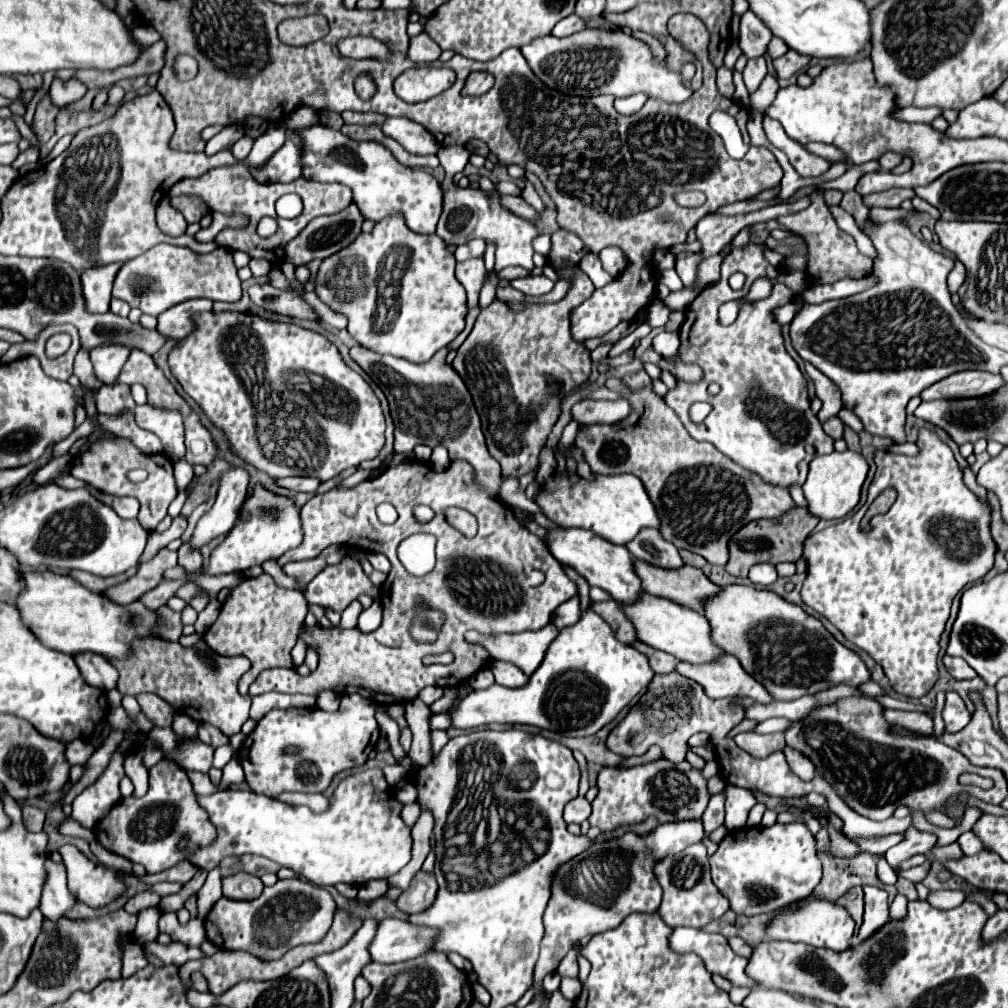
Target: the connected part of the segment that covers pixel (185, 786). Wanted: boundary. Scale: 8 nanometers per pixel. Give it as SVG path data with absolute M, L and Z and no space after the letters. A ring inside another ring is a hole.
M162 760L150 768L150 788L146 796L120 800L96 826L96 838L110 852L142 864L148 874L158 874L188 860L198 848L210 846L216 840L216 828L208 812L200 808L188 774L174 762ZM184 838L186 848L180 848Z

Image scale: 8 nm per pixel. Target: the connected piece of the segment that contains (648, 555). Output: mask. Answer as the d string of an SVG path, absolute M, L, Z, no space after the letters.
M652 530L640 532L640 536L636 536L636 540L632 540L632 544L628 544L626 548L632 552L632 556L636 560L642 560L642 562L658 566L658 568L676 570L676 568L684 566L680 554L678 554L678 548L674 544L666 542L658 532L652 532Z

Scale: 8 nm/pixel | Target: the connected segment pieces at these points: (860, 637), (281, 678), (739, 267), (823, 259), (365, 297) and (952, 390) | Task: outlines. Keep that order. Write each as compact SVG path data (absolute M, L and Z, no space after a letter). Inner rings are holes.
M920 430L920 436L918 436L918 448L920 448L920 454L910 458L910 456L902 456L902 454L892 454L892 452L876 452L876 476L870 484L870 490L868 490L868 500L866 504L850 518L846 518L844 522L838 522L834 526L828 526L816 534L812 534L806 544L804 544L804 554L802 558L806 560L808 564L808 576L804 580L804 586L802 586L802 600L806 606L810 606L812 610L816 610L818 614L822 614L826 620L830 620L852 644L856 644L858 648L862 648L864 652L868 652L886 672L892 688L898 692L898 694L904 694L904 696L910 696L910 698L922 698L926 696L934 684L938 682L940 678L940 672L938 672L938 652L940 652L940 636L944 632L944 624L950 616L950 604L954 600L954 596L966 586L966 584L972 584L980 578L984 578L986 572L992 570L994 566L994 554L996 554L996 544L990 536L990 506L982 504L964 484L962 480L962 470L958 466L958 462L954 460L954 454L952 450L930 430ZM886 488L894 488L896 490L896 502L890 506L890 510L880 516L876 520L876 524L872 526L870 532L860 532L860 520L864 516L864 512L868 510L868 506L872 504L872 500L876 496L880 496Z
M408 460L408 462L400 462L396 466L390 466L376 478L364 480L352 488L336 486L324 494L314 494L302 506L302 524L304 524L304 542L298 548L294 548L292 552L286 552L284 556L280 556L276 560L278 566L284 566L284 564L296 562L296 560L314 558L332 544L358 548L360 552L382 552L392 562L392 570L390 570L386 582L380 586L380 602L384 608L384 620L382 620L382 626L370 634L364 634L358 628L344 630L344 628L322 628L320 624L316 624L316 626L302 624L298 638L302 642L306 642L308 648L314 648L318 652L318 656L320 656L318 668L310 676L300 676L296 670L264 670L256 678L254 684L256 684L256 688L268 688L268 692L286 692L286 694L300 692L300 694L312 694L312 696L316 696L320 690L334 690L336 694L354 694L356 692L356 694L372 700L374 704L388 706L388 704L396 704L396 702L404 702L404 700L414 700L424 686L440 686L440 688L458 686L468 676L476 674L482 666L486 666L490 660L490 656L488 656L488 652L484 652L484 648L468 644L464 640L466 630L470 630L470 628L476 628L480 632L538 630L552 620L552 614L560 604L564 604L578 592L576 582L564 574L560 562L548 552L546 544L538 536L528 532L526 526L520 526L516 522L510 506L504 506L500 500L494 500L492 496L484 496L484 492L480 492L476 488L476 484L472 482L472 466L464 460L452 460L450 466L442 472L434 470L432 466L426 466L426 470L418 470L418 462ZM382 502L390 502L398 512L398 520L392 526L382 524L376 516L376 506ZM420 504L430 506L436 512L430 522L416 520L414 508ZM446 506L458 506L458 508L464 508L470 514L474 514L478 520L478 534L468 540L462 532L452 528L442 514L442 510ZM418 532L432 534L438 540L436 542L436 566L432 572L428 572L424 576L408 574L396 554L398 544ZM534 570L540 570L546 576L546 580L538 586L528 584L528 576ZM420 606L424 606L428 610L440 610L446 616L444 624L440 626L436 642L418 642L410 634L410 628L416 620L416 614L420 612ZM440 652L452 652L454 662L448 666L442 666L442 664L424 666L422 664L422 658L426 654L440 654Z
M748 242L742 248L732 248L722 262L720 280L714 286L706 286L690 304L680 328L680 352L672 358L700 364L704 368L704 380L700 380L700 384L678 382L664 400L678 414L694 440L714 444L722 454L758 474L766 484L792 488L794 484L804 484L809 464L816 454L828 454L834 450L834 440L822 430L822 424L810 410L806 378L784 350L780 324L774 318L774 308L792 302L794 292L786 284L776 282L770 298L744 304L734 324L722 326L718 320L720 304L746 296L758 276L780 276L780 270L766 260L764 244ZM734 272L746 274L746 284L740 292L734 292L728 286L728 278ZM712 382L718 382L722 388L718 396L706 392ZM694 402L712 404L712 412L700 424L694 424L688 416Z
M814 190L810 194L810 206L798 214L790 214L790 216L782 216L778 218L778 222L782 222L786 228L790 228L792 232L800 234L806 244L808 244L808 252L810 252L810 264L808 264L808 280L812 284L824 284L824 282L836 282L842 278L864 278L872 272L872 258L864 256L854 238L846 232L842 232L826 202L824 202L824 194L820 190Z
M394 216L376 224L370 234L360 234L348 248L328 256L316 274L316 294L330 308L348 316L348 332L360 346L410 362L426 362L464 330L464 318L468 314L466 292L456 280L454 268L454 254L446 250L444 240L436 234L414 234L402 216Z
M956 372L946 376L944 380L926 388L920 398L922 400L938 400L938 398L970 398L984 396L1002 386L1002 376L992 372Z

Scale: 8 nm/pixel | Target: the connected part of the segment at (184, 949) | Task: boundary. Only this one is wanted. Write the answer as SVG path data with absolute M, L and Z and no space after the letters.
M154 940L154 942L144 944L144 950L156 954L164 964L172 964L172 966L182 966L182 964L186 964L188 960L202 960L202 958L206 958L202 950L198 950L198 948L188 948L188 946L182 946L182 944L178 944L178 942L172 942L172 944L168 944L168 946L162 946L162 944L158 944L158 942Z

